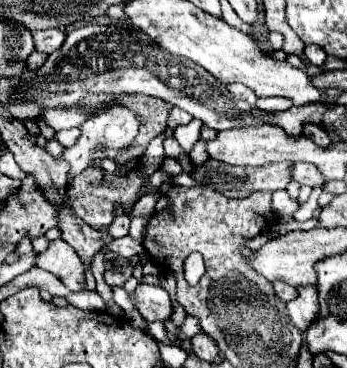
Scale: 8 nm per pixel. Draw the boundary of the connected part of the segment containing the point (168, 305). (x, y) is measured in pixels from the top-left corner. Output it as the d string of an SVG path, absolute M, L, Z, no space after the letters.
M140 284L136 288L136 292L132 294L132 300L136 302L136 308L140 310L140 314L148 322L170 320L170 316L174 312L174 306L172 306L172 300L170 300L168 292L160 286Z

